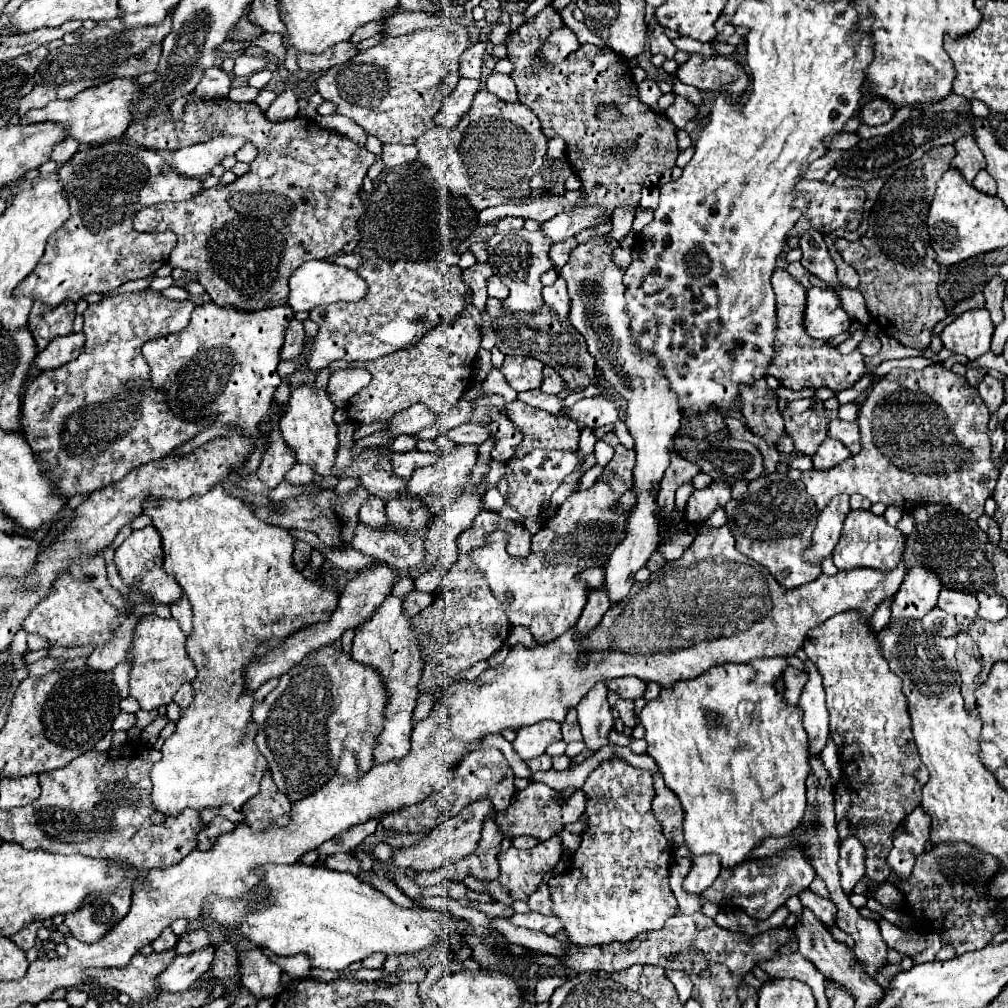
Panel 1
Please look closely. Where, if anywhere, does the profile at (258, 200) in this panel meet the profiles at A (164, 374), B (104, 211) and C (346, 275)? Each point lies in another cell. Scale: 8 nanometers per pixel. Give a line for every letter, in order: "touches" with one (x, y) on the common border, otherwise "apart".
A: touches (245, 311)
B: touches (161, 230)
C: touches (295, 269)

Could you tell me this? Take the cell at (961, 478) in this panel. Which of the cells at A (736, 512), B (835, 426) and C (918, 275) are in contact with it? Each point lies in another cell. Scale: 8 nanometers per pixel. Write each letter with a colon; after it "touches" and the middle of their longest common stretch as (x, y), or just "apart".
A: touches (809, 495)
B: touches (859, 436)
C: apart

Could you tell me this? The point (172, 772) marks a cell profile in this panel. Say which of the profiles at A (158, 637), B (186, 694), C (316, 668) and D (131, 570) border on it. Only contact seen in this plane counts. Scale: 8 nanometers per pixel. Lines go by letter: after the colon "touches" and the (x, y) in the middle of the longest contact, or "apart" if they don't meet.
A: touches (191, 660)
B: touches (192, 696)
C: touches (254, 737)
D: touches (163, 559)

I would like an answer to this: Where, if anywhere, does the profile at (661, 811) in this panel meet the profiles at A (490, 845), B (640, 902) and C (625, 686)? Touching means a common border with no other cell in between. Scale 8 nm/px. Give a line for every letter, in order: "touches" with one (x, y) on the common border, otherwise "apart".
A: apart
B: touches (654, 814)
C: apart

